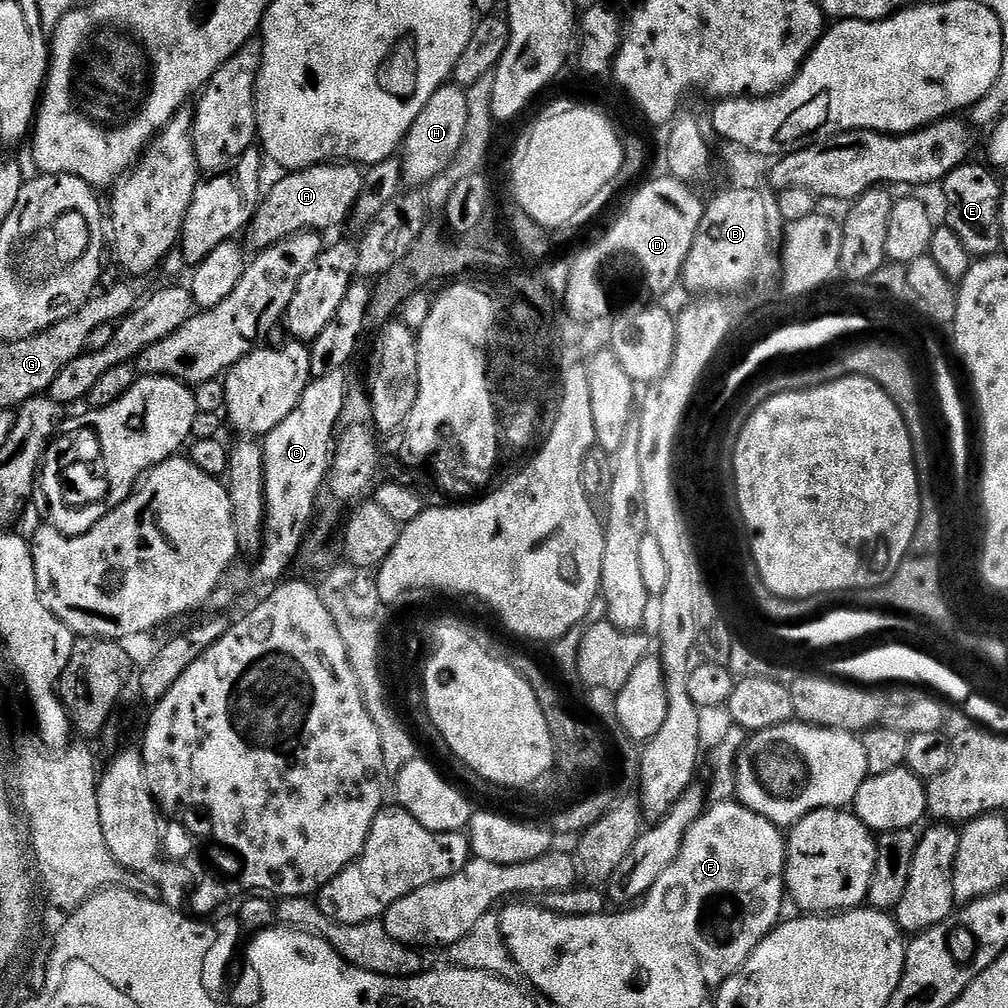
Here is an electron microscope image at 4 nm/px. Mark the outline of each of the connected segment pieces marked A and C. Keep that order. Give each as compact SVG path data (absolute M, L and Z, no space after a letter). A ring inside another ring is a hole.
M329 162L314 164L310 168L289 171L273 186L263 193L256 205L252 221L248 223L249 253L265 252L287 236L299 232L313 231L327 233L327 228L336 228L344 219L352 216L352 207L356 205L358 194L362 192L364 172L357 165L347 162Z
M335 372L326 374L326 378L313 379L298 406L294 406L290 418L263 437L264 535L256 572L264 580L280 582L289 575L288 567L293 567L300 544L308 532L318 486L324 483L334 456L332 435L344 412L344 398L348 394L346 377L344 372Z

